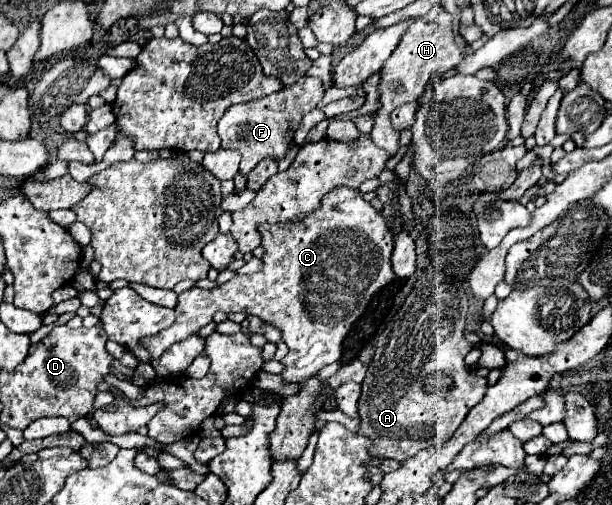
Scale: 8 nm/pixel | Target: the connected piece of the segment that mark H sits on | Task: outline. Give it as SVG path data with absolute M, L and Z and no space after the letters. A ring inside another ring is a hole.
M427 16L417 18L407 28L407 32L403 34L399 46L393 50L391 58L385 62L385 66L381 70L381 86L379 86L381 108L375 112L375 124L373 124L373 130L371 130L371 140L375 142L375 146L387 150L393 156L399 154L399 138L401 138L401 134L399 134L399 130L395 130L391 126L391 116L389 116L391 110L395 110L397 106L407 104L407 102L417 102L423 96L431 74L433 72L437 72L437 74L449 72L453 66L457 66L457 62L465 54L455 44L451 26L447 26L445 30L439 30L435 26L439 26L439 24L429 22Z

